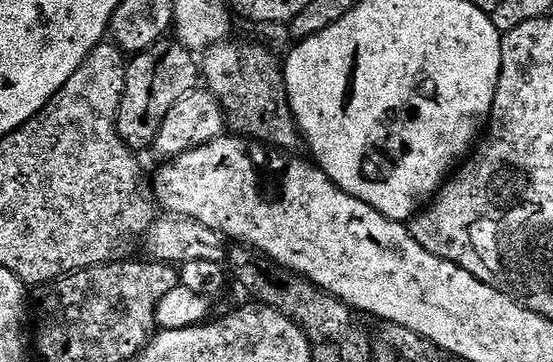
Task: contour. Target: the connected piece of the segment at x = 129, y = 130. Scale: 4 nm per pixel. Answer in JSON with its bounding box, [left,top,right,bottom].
[116,41,198,153]

